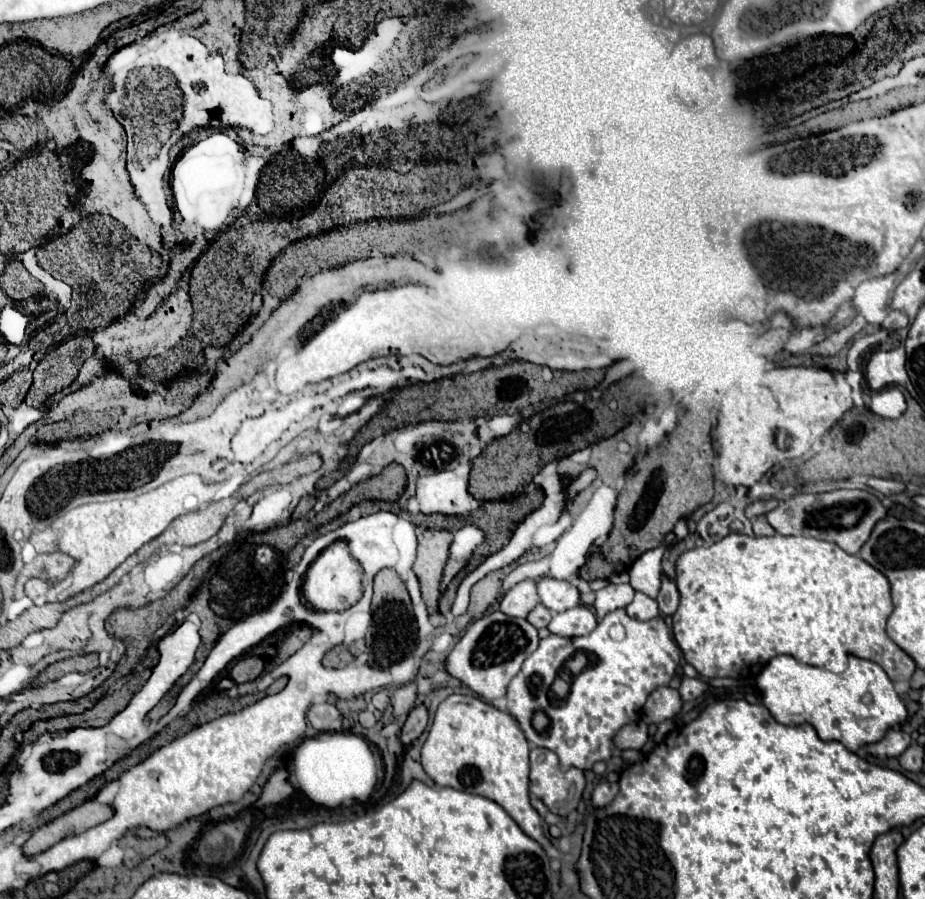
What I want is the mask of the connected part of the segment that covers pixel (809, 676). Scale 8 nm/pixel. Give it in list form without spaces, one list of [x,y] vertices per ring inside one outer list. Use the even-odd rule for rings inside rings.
[[[792,655],[774,657],[758,677],[764,705],[782,725],[812,725],[822,741],[840,741],[850,751],[882,739],[884,731],[908,717],[884,669],[868,659],[848,655],[848,669],[840,675],[800,663]]]

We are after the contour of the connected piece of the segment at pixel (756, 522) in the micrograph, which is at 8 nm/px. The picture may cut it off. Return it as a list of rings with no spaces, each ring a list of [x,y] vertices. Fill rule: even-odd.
[[[762,517],[752,519],[752,527],[754,527],[754,535],[758,535],[758,537],[762,537],[762,535],[774,535],[776,533]]]

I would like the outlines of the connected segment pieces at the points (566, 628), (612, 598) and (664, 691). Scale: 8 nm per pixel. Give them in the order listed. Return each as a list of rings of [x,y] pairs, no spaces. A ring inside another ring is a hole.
[[[572,607],[568,611],[556,613],[548,625],[550,633],[566,635],[566,637],[580,637],[588,635],[596,627],[596,615],[584,607]]]
[[[620,583],[620,585],[606,585],[604,589],[596,591],[596,601],[594,601],[594,609],[598,619],[602,619],[604,615],[626,607],[628,603],[632,603],[634,599],[634,589],[628,583]]]
[[[662,687],[662,689],[656,689],[648,697],[644,705],[644,721],[648,725],[658,725],[664,719],[674,717],[680,709],[682,709],[682,701],[680,701],[678,691],[670,687]]]

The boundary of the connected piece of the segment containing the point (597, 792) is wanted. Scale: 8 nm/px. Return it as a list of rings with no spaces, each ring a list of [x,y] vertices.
[[[606,781],[598,783],[596,789],[594,789],[594,793],[592,793],[592,805],[594,805],[594,809],[596,807],[606,807],[608,803],[612,803],[612,799],[616,797],[616,793],[618,793],[618,783],[606,783]]]

